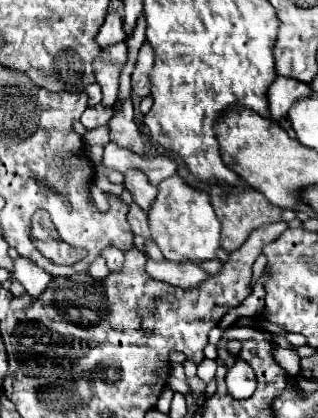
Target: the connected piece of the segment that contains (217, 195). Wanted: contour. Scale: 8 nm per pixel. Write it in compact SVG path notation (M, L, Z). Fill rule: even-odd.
M214 185L210 189L210 201L212 201L212 207L214 207L220 223L222 223L222 249L226 253L240 249L254 229L268 225L268 223L274 223L274 221L280 221L280 219L294 219L296 217L294 211L280 209L280 207L272 205L262 193L258 193L254 189L240 191L240 189L232 189L232 187Z

